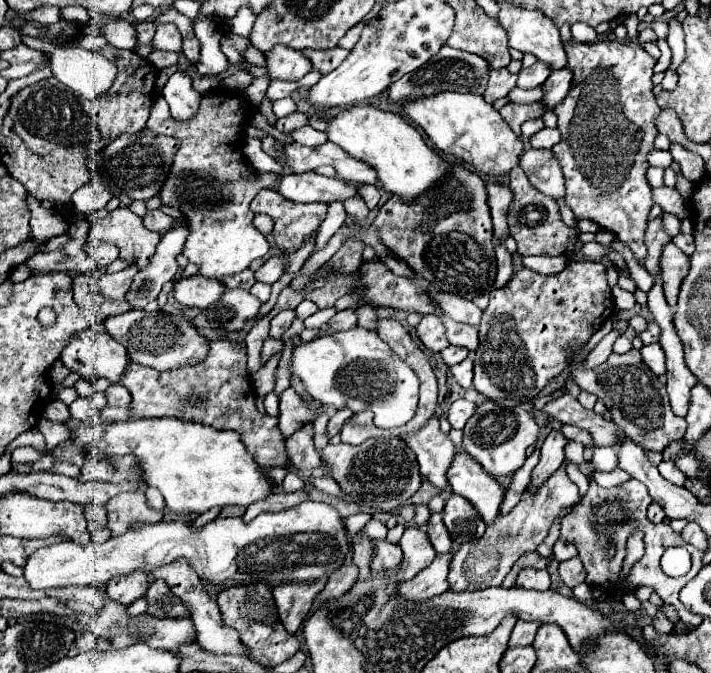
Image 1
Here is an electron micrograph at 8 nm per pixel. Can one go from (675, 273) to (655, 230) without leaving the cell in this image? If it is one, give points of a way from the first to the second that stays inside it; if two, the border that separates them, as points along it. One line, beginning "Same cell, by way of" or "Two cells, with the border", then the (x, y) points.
Two cells, with the border (659, 271), (659, 263), (664, 246), (672, 241)

